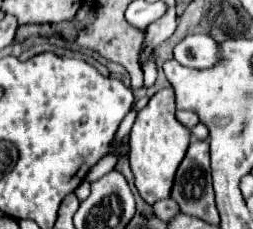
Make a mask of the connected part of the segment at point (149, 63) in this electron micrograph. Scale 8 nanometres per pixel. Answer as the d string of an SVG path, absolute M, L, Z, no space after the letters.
M148 56L142 68L144 68L144 88L148 88L148 86L152 86L152 84L156 82L156 78L158 78L158 66L156 66L156 62L152 60L152 56Z

